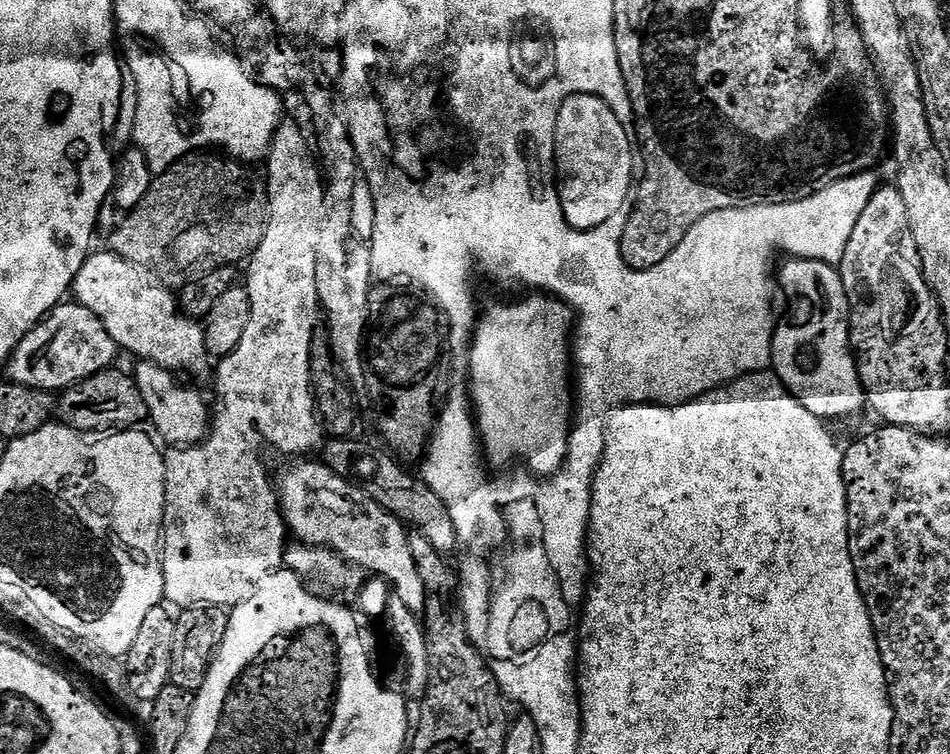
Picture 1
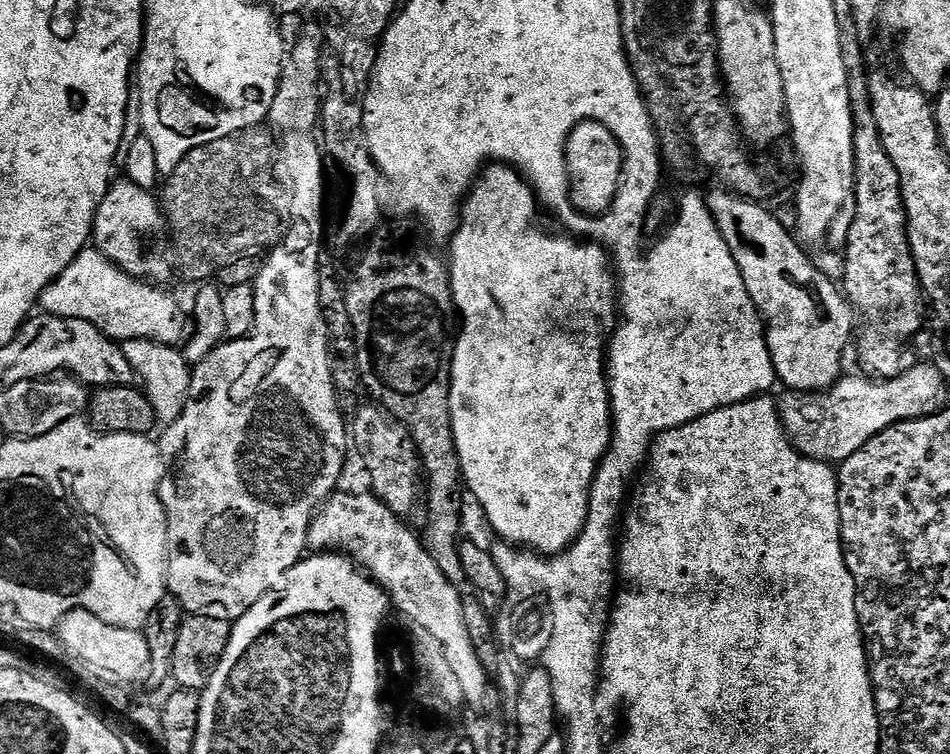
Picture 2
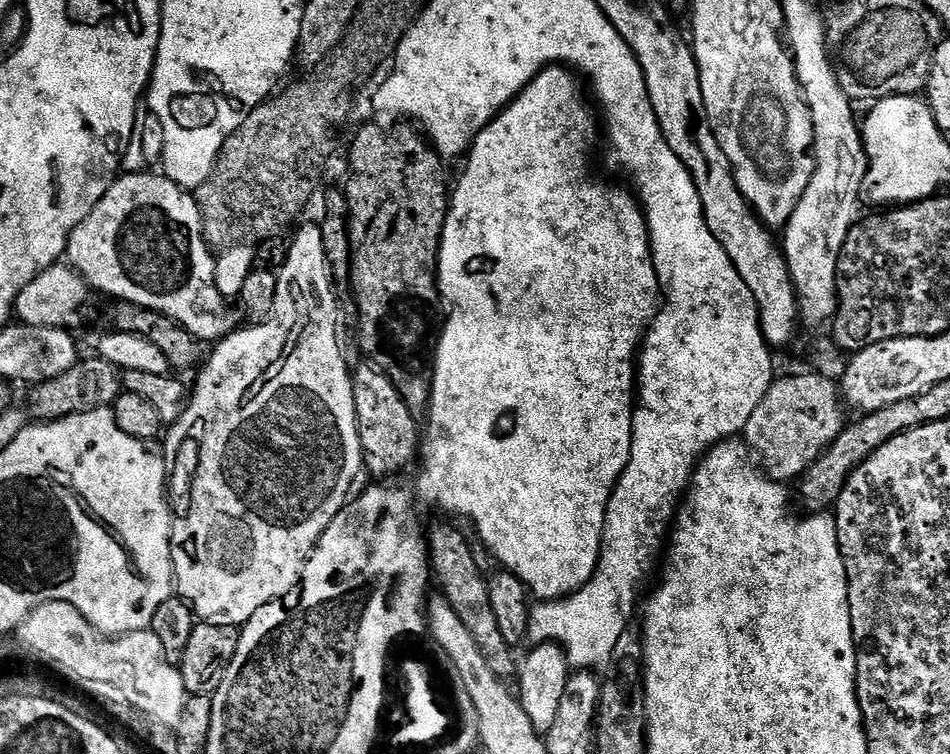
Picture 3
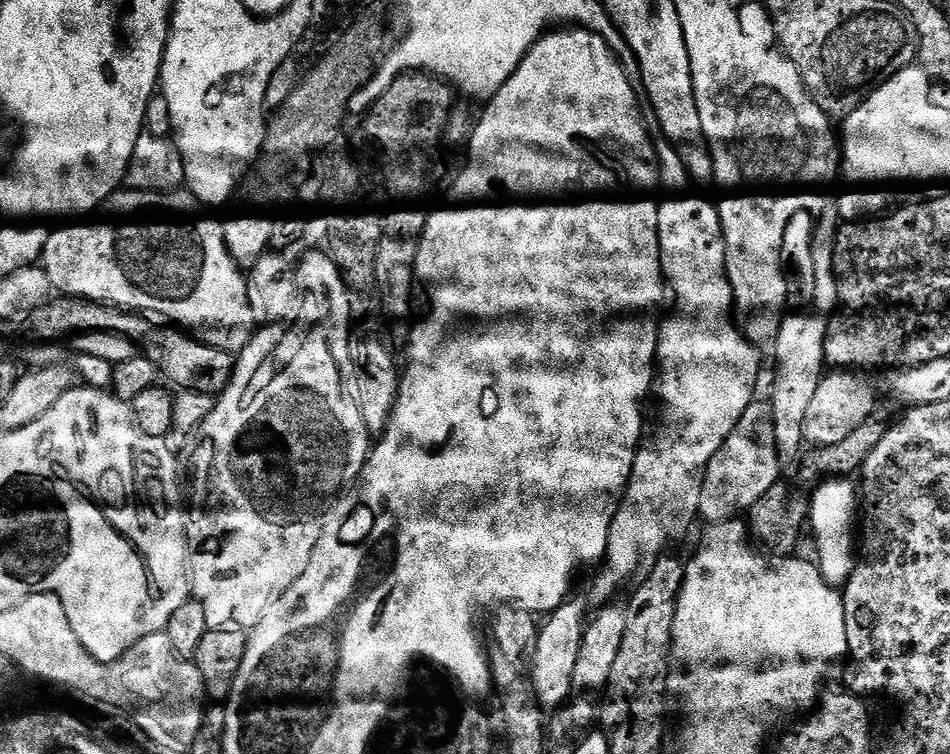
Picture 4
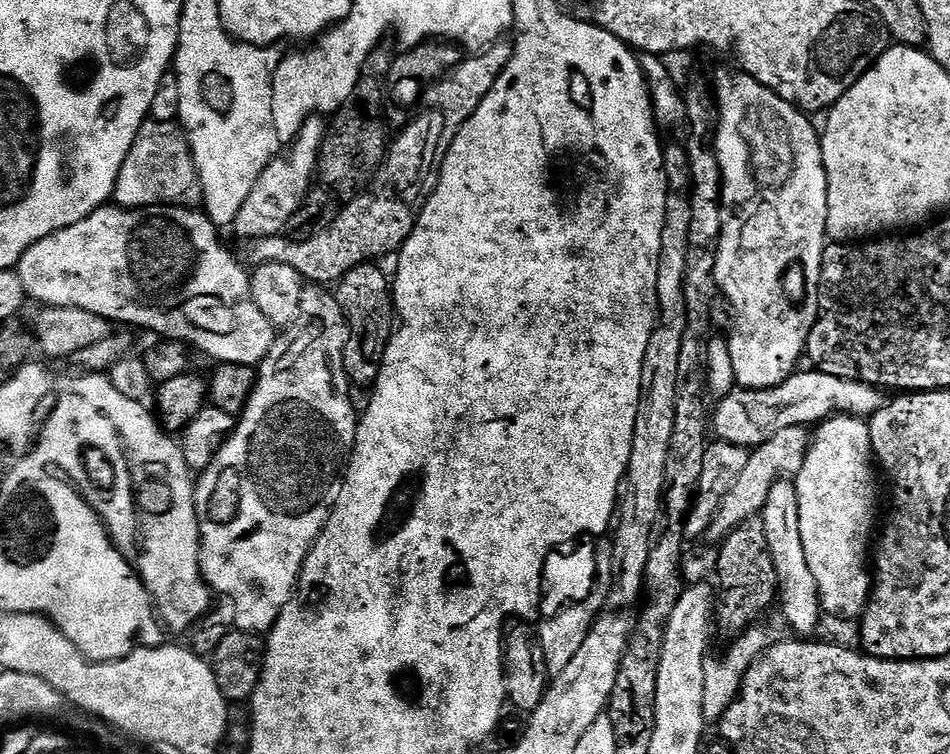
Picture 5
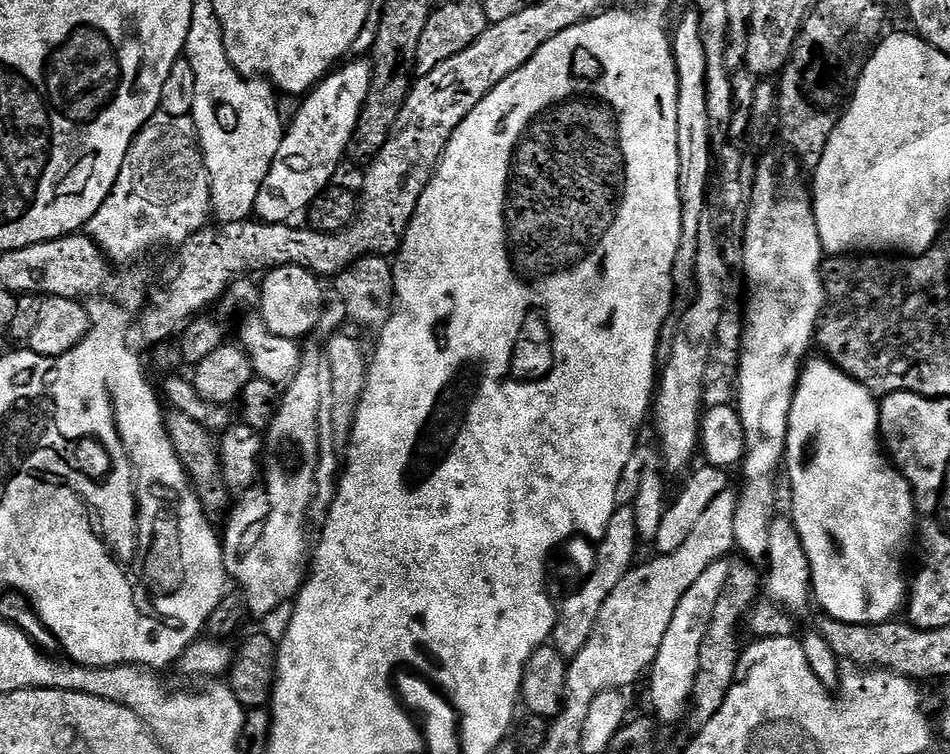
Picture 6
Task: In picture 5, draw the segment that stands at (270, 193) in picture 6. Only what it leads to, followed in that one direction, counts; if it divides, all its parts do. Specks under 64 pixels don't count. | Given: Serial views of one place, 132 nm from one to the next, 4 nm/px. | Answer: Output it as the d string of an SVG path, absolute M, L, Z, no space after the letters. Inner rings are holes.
M321 115L310 117L291 145L289 149L291 152L287 158L278 156L259 175L258 182L254 184L254 188L246 198L246 202L243 203L242 210L239 211L232 225L233 231L236 231L240 237L246 238L245 241L260 240L262 237L283 233L287 229L294 210L303 199L304 193L309 191L313 183L313 181L311 182L312 178L315 179L320 149L324 143L327 127L327 123Z

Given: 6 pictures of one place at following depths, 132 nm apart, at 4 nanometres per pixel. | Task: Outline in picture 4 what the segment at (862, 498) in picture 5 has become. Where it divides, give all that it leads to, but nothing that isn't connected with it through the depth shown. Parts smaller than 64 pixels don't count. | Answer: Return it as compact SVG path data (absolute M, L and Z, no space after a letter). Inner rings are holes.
M829 478L815 489L816 492L810 499L810 524L812 520L812 536L816 539L816 556L818 567L826 583L833 586L843 586L847 584L852 576L852 571L856 568L858 559L854 551L854 536L852 540L852 527L858 524L858 488L855 483L848 478Z

